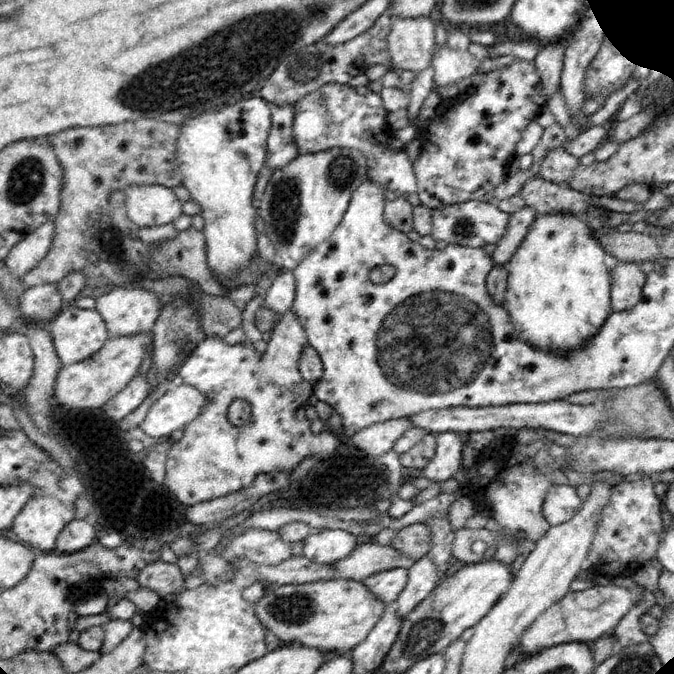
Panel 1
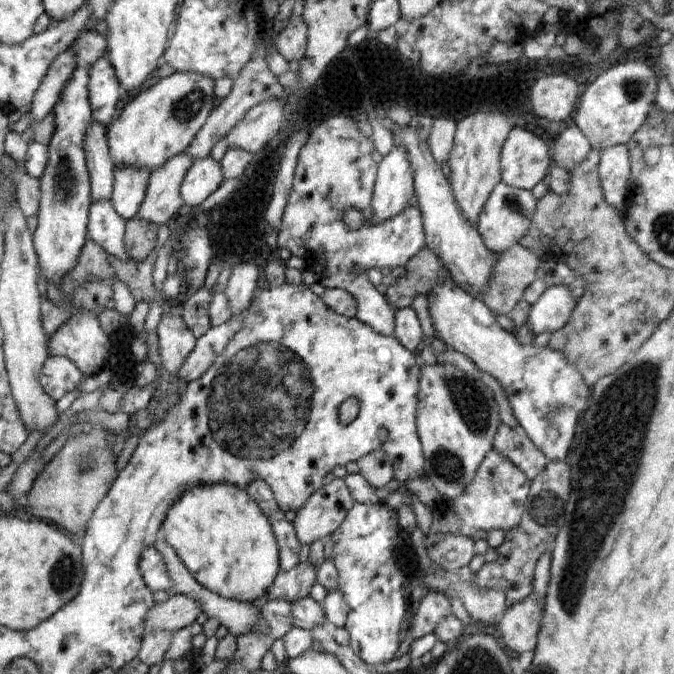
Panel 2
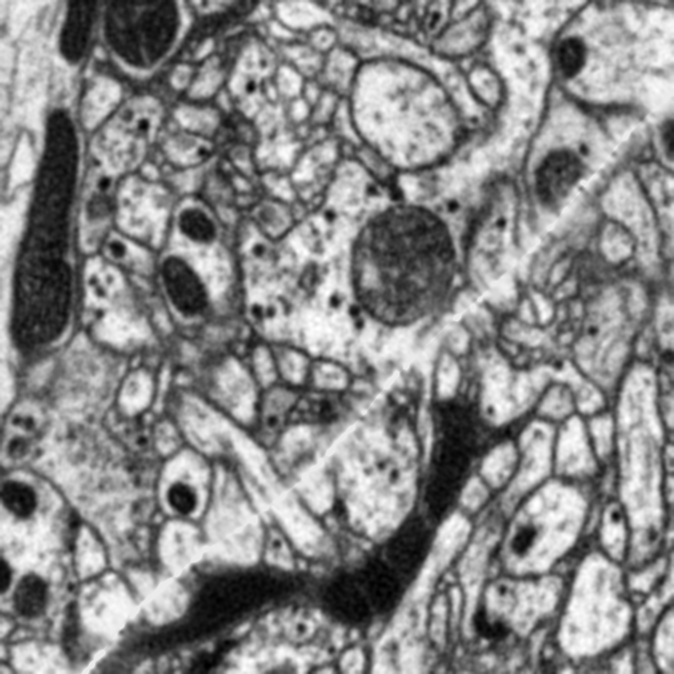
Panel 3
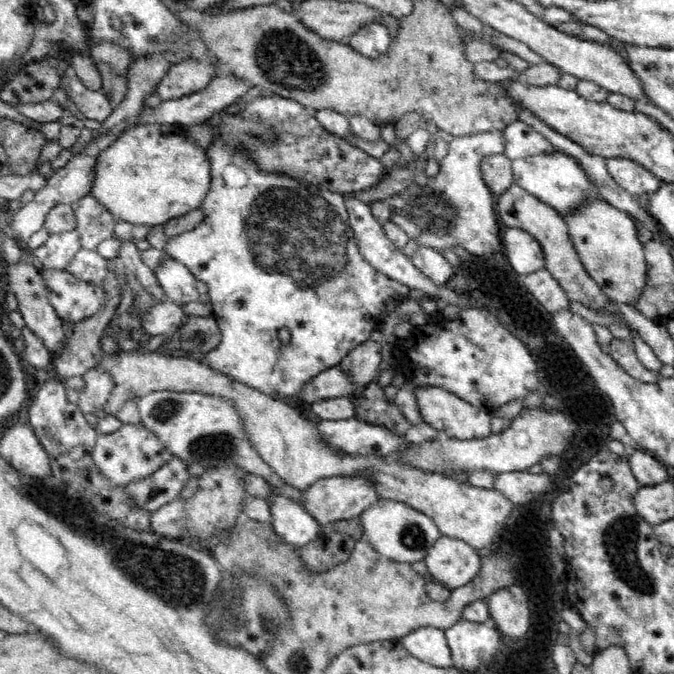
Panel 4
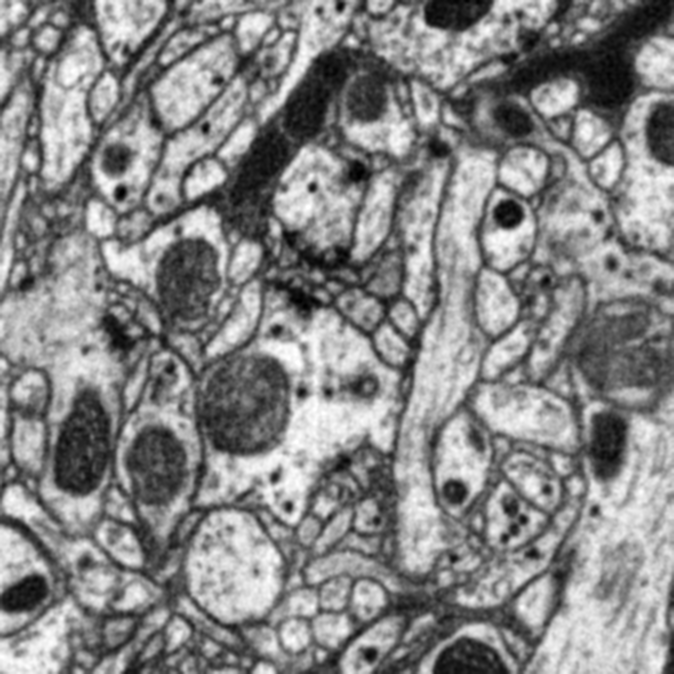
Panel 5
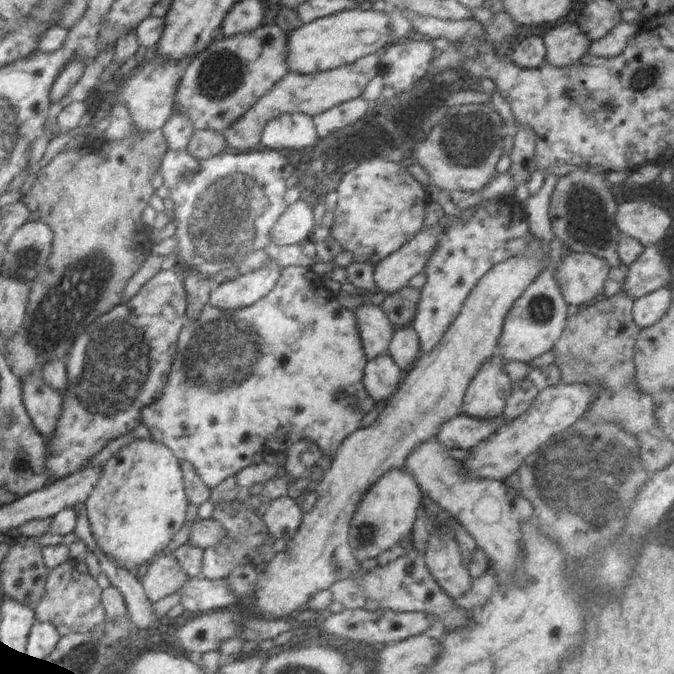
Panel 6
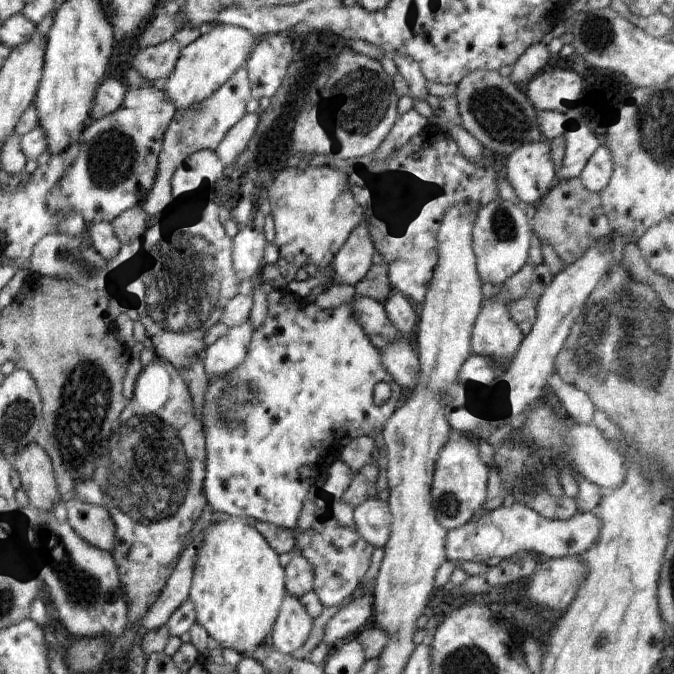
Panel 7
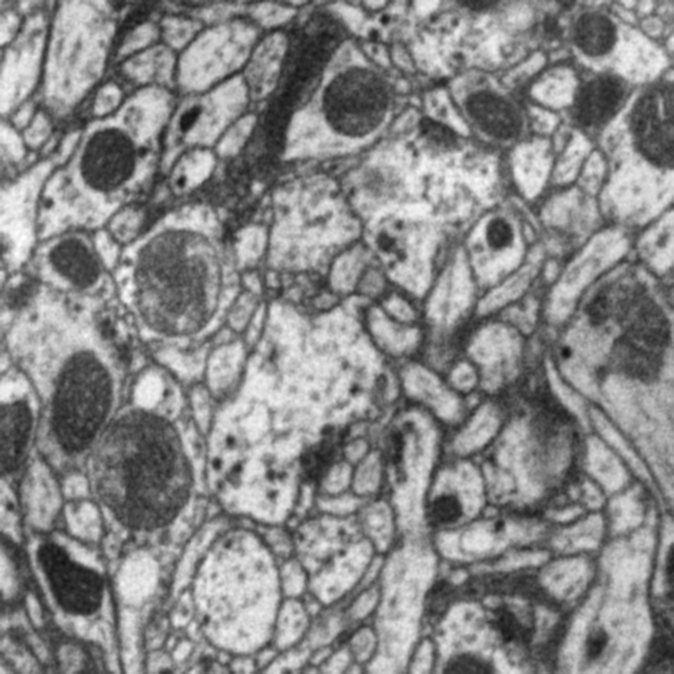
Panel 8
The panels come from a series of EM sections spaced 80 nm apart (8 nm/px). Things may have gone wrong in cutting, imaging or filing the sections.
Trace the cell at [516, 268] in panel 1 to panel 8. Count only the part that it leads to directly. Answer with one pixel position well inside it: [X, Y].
[238, 589]

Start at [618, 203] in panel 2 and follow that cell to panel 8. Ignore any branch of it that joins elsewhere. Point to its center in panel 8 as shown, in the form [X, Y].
[594, 172]

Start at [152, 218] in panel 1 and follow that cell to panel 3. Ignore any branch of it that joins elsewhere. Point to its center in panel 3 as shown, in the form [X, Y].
[136, 391]

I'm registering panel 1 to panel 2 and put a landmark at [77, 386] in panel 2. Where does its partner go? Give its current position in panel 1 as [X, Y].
[557, 484]

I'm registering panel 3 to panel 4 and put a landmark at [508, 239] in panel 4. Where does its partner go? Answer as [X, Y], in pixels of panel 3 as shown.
[504, 445]

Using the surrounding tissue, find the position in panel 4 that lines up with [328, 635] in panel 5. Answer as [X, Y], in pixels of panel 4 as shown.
[52, 249]

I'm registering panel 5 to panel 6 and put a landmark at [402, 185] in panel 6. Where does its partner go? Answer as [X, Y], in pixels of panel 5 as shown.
[325, 172]

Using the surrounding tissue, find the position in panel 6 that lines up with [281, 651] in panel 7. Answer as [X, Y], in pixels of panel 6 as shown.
[143, 591]

